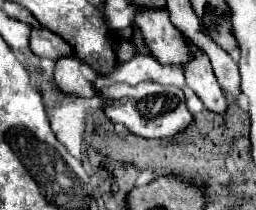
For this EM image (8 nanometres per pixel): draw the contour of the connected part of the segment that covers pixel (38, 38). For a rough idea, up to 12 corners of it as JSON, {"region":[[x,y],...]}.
{"region":[[31,30],[33,54],[57,60],[73,48],[49,30]]}

